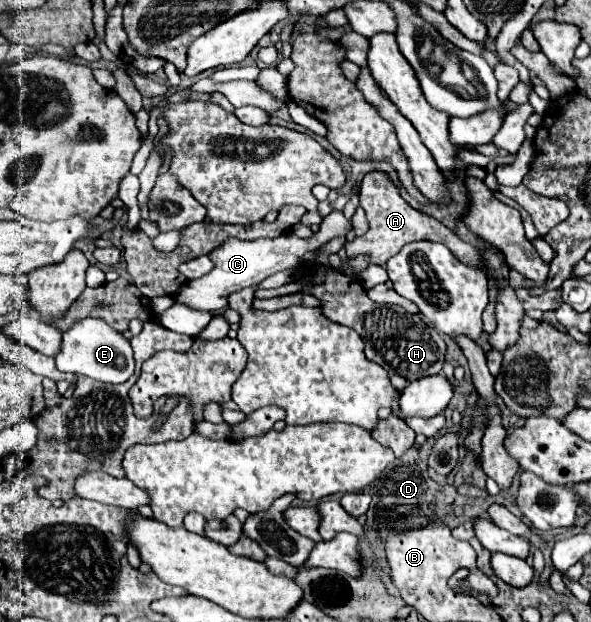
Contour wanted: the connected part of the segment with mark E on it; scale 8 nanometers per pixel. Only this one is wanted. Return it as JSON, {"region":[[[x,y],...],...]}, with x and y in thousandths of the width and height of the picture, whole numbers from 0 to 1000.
{"region":[[[137,513],[107,535],[107,558],[96,571],[96,593],[144,603],[174,616],[212,616],[225,603],[225,561],[218,548],[171,513]]]}

